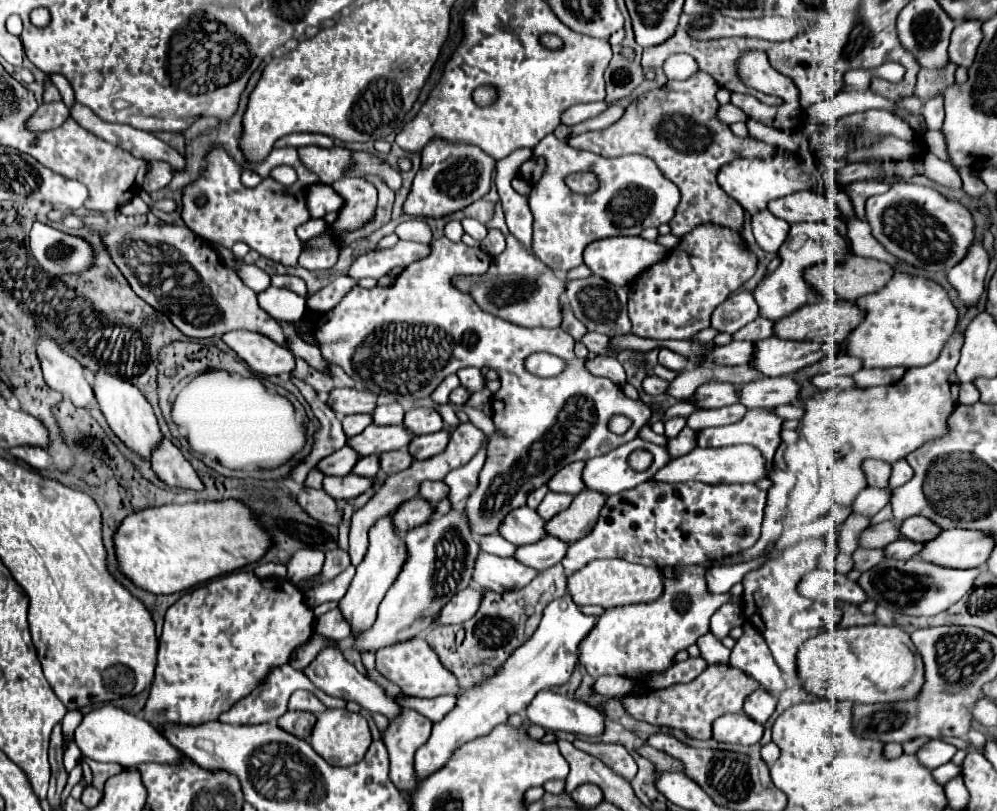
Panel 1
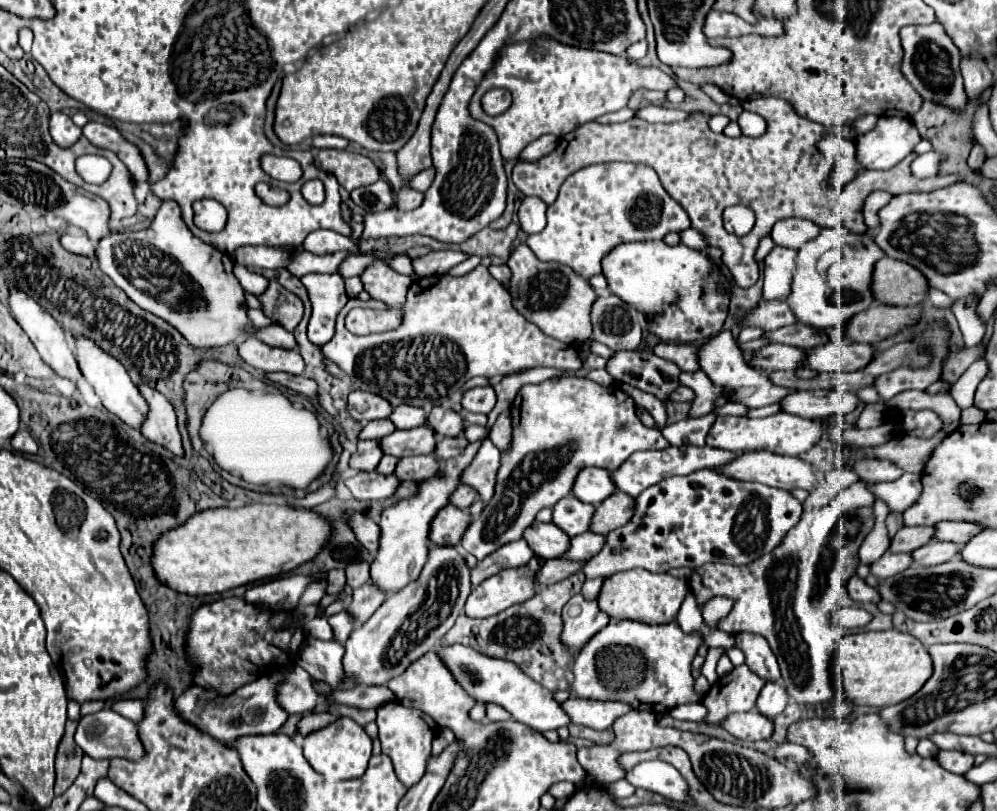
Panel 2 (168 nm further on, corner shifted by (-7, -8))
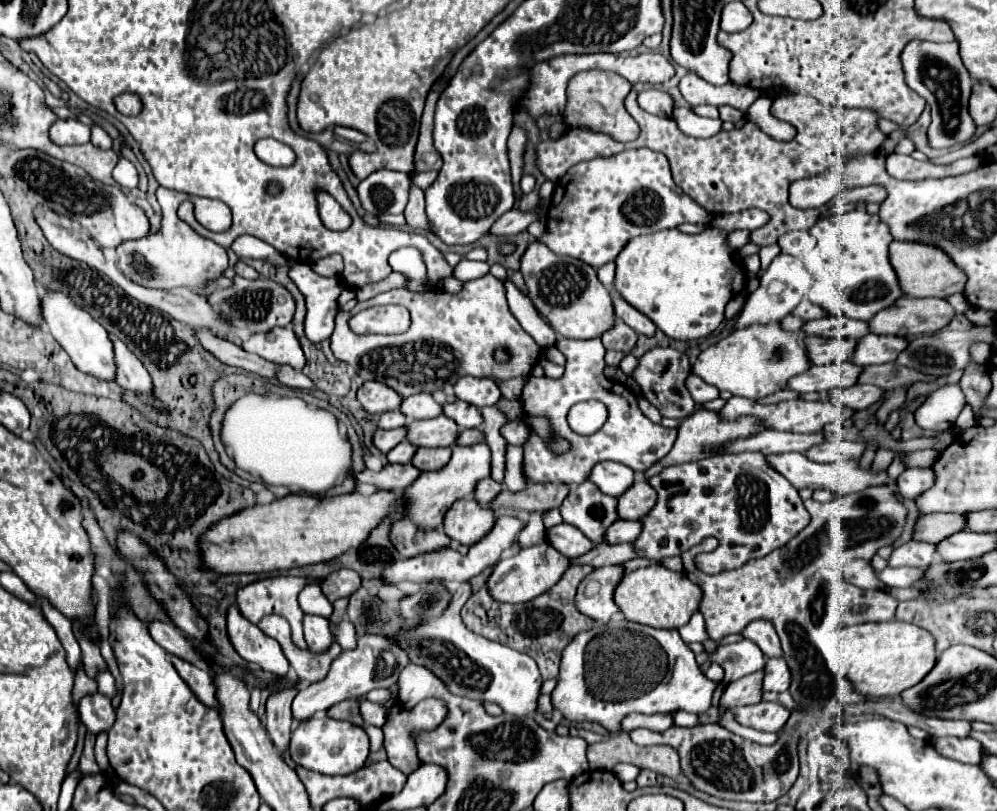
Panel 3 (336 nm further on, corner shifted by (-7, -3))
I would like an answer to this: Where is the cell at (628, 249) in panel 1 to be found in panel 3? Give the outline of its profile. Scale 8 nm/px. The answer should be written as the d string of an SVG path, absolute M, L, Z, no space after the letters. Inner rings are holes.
M706 227L700 235L686 235L678 229L666 229L648 237L636 237L628 243L628 249L616 259L614 287L618 293L640 313L644 313L660 331L670 339L694 341L708 337L724 319L726 303L742 293L748 285L746 267L740 263L732 247L728 245L728 231L718 227Z

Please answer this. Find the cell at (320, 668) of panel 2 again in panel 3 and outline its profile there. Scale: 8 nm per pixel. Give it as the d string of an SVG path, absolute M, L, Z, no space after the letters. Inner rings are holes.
M304 615L302 627L304 627L304 639L310 651L322 653L332 645L330 619L320 617L320 615Z

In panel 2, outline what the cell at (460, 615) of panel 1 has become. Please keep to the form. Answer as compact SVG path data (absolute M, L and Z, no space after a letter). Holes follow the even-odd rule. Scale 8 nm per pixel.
M532 558L524 568L502 570L478 584L466 600L464 614L468 618L488 618L508 606L520 604L534 596L534 572L542 566L542 558Z

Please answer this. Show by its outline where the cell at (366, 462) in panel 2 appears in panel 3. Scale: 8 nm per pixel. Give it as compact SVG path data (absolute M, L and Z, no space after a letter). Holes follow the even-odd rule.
M398 427L398 429L390 429L390 431L384 431L384 429L378 429L376 435L374 435L374 445L382 451L382 453L388 453L392 447L396 447L398 443L402 443L406 439L406 427Z

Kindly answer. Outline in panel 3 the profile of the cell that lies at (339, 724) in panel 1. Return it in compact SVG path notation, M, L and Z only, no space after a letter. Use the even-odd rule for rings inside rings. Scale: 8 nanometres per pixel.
M328 715L302 721L292 731L290 757L296 765L302 765L310 771L318 771L318 773L324 773L324 775L350 775L350 773L364 767L368 753L370 753L368 735L362 727L356 727L348 721L332 719Z

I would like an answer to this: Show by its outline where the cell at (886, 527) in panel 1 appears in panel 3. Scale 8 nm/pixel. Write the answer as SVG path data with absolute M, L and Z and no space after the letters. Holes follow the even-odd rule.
M930 513L918 519L914 539L936 545L946 537L964 529L966 529L966 513Z

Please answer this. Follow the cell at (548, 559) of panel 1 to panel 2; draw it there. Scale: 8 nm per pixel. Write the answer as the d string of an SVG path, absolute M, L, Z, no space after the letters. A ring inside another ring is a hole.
M584 532L584 534L578 534L578 536L570 538L570 548L566 550L566 554L562 558L586 562L588 558L596 556L602 546L604 546L604 536L592 534L592 532Z

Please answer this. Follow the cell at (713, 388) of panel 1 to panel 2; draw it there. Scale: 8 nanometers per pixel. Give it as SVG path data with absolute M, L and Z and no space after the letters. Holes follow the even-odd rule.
M722 330L718 336L706 340L704 344L700 344L698 348L698 364L700 364L700 370L706 372L706 376L712 380L712 384L724 388L724 396L732 402L740 402L744 404L746 408L762 408L762 406L768 406L768 404L776 404L780 398L784 398L786 394L790 394L792 390L788 388L780 388L780 386L774 386L766 376L764 372L758 372L758 370L752 370L744 358L742 358L742 350L738 348L736 340L732 338L732 332L730 330Z

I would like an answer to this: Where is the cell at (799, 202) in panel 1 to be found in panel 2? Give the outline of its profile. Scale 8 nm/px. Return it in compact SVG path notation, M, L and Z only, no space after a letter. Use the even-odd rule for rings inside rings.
M784 218L776 222L772 228L774 244L788 246L794 250L798 250L804 242L808 242L808 238L816 238L816 234L820 234L820 226L804 218Z

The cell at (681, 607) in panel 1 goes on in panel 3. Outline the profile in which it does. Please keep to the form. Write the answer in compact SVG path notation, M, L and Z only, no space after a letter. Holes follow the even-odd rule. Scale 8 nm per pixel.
M612 621L578 633L564 649L552 705L568 721L592 721L620 733L620 723L630 713L704 713L714 689L716 683L700 671L678 631Z

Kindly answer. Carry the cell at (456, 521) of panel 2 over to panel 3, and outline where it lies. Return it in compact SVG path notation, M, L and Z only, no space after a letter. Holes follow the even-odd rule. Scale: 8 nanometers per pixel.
M460 499L456 501L446 517L444 517L444 531L452 541L458 541L462 545L474 545L484 535L490 533L490 529L496 523L496 515L490 507L482 507L476 499Z

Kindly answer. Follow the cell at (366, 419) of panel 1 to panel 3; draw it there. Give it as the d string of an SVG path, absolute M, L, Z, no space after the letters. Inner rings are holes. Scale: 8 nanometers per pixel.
M398 409L384 413L378 423L380 429L396 429L396 427L404 427L404 425L406 425L406 417Z

